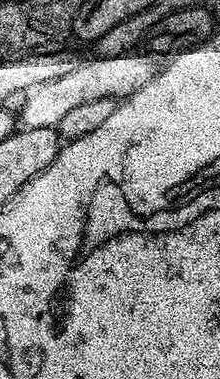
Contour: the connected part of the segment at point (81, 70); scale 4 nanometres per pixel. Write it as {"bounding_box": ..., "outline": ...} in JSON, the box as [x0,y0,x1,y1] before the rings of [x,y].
{"bounding_box":[19,52,158,128],"outline":[[[130,52],[123,56],[98,58],[91,56],[87,62],[78,61],[71,72],[59,76],[59,80],[47,80],[47,84],[34,86],[24,95],[19,111],[19,122],[24,128],[56,128],[59,120],[67,116],[67,112],[79,108],[79,104],[88,104],[91,100],[130,98],[139,88],[143,88],[157,75],[158,63],[153,63],[142,52]]]}

